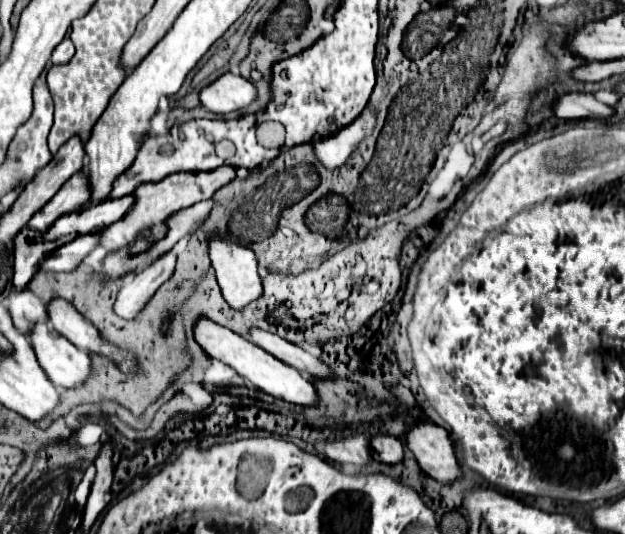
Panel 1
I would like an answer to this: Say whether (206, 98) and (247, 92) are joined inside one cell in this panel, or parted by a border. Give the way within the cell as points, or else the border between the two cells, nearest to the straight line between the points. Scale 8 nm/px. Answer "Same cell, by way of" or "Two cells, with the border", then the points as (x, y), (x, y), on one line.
Same cell, by way of (226, 94)

